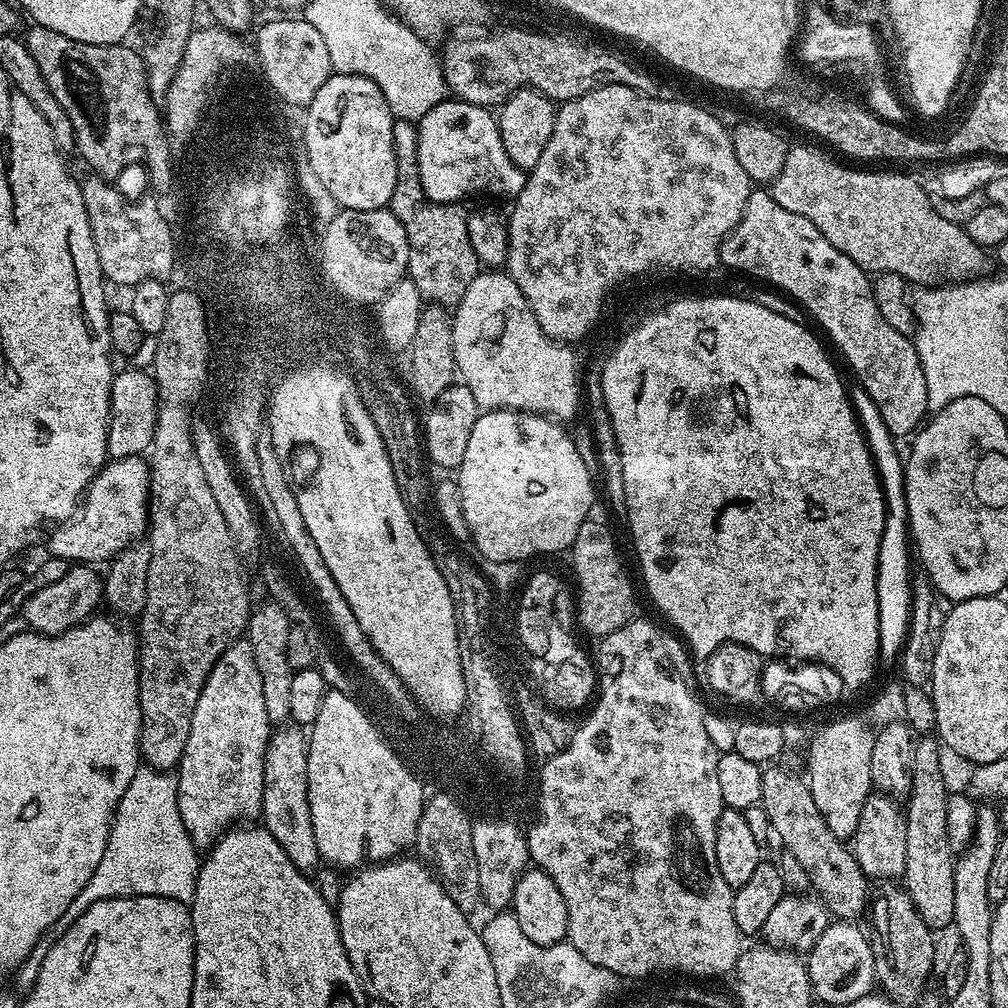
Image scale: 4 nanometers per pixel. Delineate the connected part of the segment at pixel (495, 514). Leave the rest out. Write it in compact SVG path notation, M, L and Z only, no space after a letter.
M509 408L481 411L474 422L474 430L470 430L470 443L466 446L466 458L462 458L458 469L458 483L462 494L462 512L466 514L468 534L471 543L476 543L476 548L488 560L496 564L508 564L511 560L524 560L527 556L540 556L543 552L560 552L571 549L574 538L584 520L589 519L592 503L596 500L596 488L592 485L593 469L582 462L581 455L575 449L572 441L573 433L567 431L563 423L557 422L547 416L534 412L512 412Z

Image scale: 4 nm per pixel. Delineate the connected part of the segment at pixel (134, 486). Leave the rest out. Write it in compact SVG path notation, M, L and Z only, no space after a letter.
M143 455L109 459L89 482L76 515L47 537L49 553L57 560L97 566L103 560L103 564L111 562L120 551L139 541L150 528L149 477L150 464Z

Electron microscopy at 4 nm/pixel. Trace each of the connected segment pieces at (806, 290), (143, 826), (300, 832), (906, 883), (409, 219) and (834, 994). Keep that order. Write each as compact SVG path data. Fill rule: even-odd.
M754 190L742 218L720 248L720 264L781 288L828 331L837 350L856 371L859 387L866 389L878 406L893 438L911 437L925 423L930 412L926 374L922 374L915 343L882 318L869 273L835 248L814 222L778 206L771 191Z
M141 766L136 770L136 776L126 786L122 798L112 816L112 829L106 842L106 850L102 853L102 862L98 862L98 870L90 874L90 882L78 890L78 898L66 906L66 914L58 918L56 928L63 930L69 928L79 916L94 902L113 900L123 896L157 896L170 898L179 904L191 905L196 887L202 856L194 846L186 826L182 826L182 814L178 814L178 790L176 789L176 776L159 768Z
M280 726L269 735L268 749L264 755L262 782L262 824L282 846L286 858L305 874L321 867L318 842L314 842L314 822L310 822L308 801L308 736L299 727Z
M924 734L913 743L910 770L910 794L906 797L906 864L902 887L910 894L922 922L933 930L949 927L954 914L954 853L946 838L946 802L950 787L944 781L940 761L942 745L935 735Z
M410 120L394 123L394 150L398 162L398 182L392 195L390 211L404 224L410 246L407 279L414 282L425 301L440 306L455 306L466 294L470 282L481 271L480 260L470 246L468 212L463 203L439 204L424 193L416 161L417 125Z
M833 919L822 930L818 942L814 942L811 952L807 953L808 977L812 983L812 995L824 1004L842 1006L858 998L869 995L877 983L874 944L864 937L861 925L856 922Z

